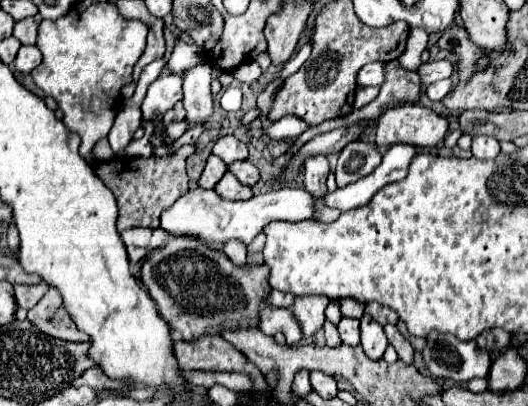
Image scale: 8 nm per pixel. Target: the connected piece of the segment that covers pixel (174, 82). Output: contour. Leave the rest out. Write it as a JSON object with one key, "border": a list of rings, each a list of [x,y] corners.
{"border":[[[163,73],[147,89],[147,95],[143,99],[143,117],[153,123],[155,111],[169,111],[177,101],[181,101],[181,97],[181,77],[173,73]]]}

